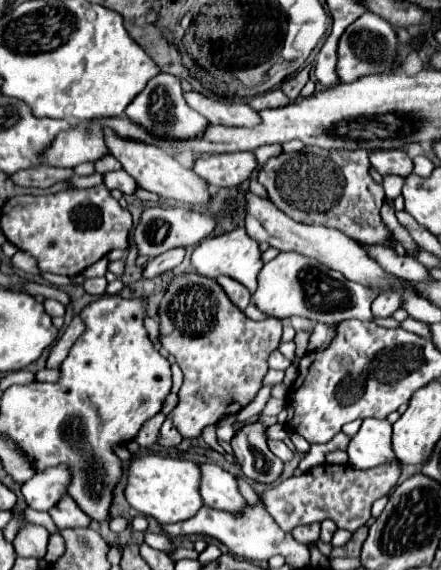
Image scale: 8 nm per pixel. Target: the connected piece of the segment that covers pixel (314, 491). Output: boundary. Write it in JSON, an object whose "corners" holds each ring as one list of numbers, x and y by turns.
{"corners":[[323,464,315,466,315,470,305,472,301,476,291,476,285,480,277,480,271,488,259,492,261,506,273,516,281,530,291,532,299,524,323,522,331,518,339,528,349,532,357,530,371,518,371,506,383,494,389,494,399,480,401,470,397,466,377,466,369,470,357,470,349,464]]}

